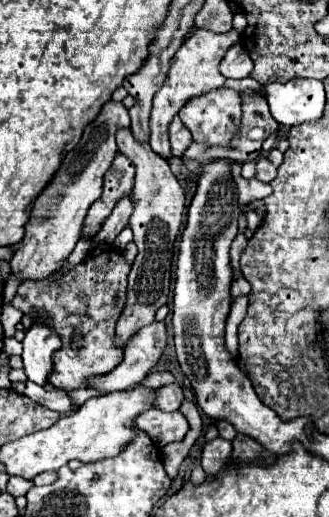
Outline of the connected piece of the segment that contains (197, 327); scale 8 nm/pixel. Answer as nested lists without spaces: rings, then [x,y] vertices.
[[[220,159],[208,163],[198,179],[176,261],[178,269],[172,309],[176,355],[182,371],[192,383],[196,403],[210,419],[226,419],[238,433],[250,435],[270,453],[282,455],[290,449],[292,441],[302,441],[302,425],[308,425],[308,419],[304,423],[302,419],[280,421],[280,417],[258,399],[250,379],[242,375],[240,367],[224,347],[224,323],[230,313],[228,289],[232,283],[228,251],[238,233],[238,215],[238,193],[228,161]]]

